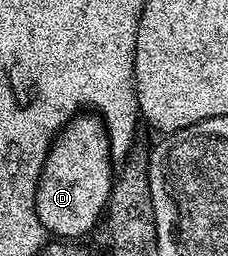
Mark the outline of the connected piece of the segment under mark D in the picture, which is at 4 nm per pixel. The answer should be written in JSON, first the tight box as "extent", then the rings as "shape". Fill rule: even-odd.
{"extent":[35,111,115,239],"shape":[[[85,111],[73,118],[73,120],[66,123],[65,128],[53,138],[53,145],[49,149],[49,154],[45,160],[45,166],[41,172],[41,178],[37,184],[35,191],[35,211],[39,215],[39,221],[43,223],[46,234],[55,236],[57,239],[81,239],[84,233],[89,233],[97,225],[97,220],[102,220],[103,214],[106,212],[109,203],[109,192],[113,190],[113,183],[115,180],[115,162],[109,156],[109,130],[105,128],[105,122],[101,120],[100,116],[94,115],[92,112]]]}

